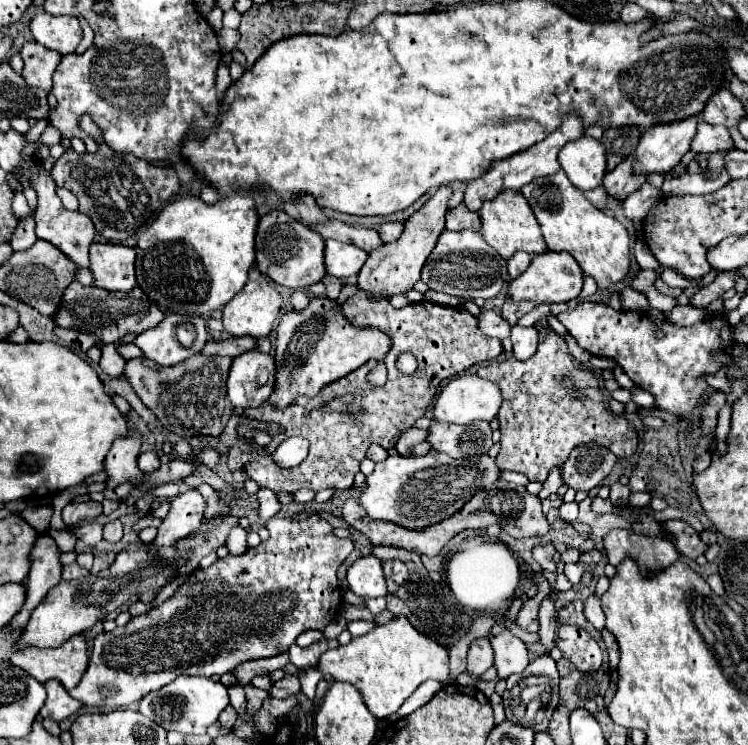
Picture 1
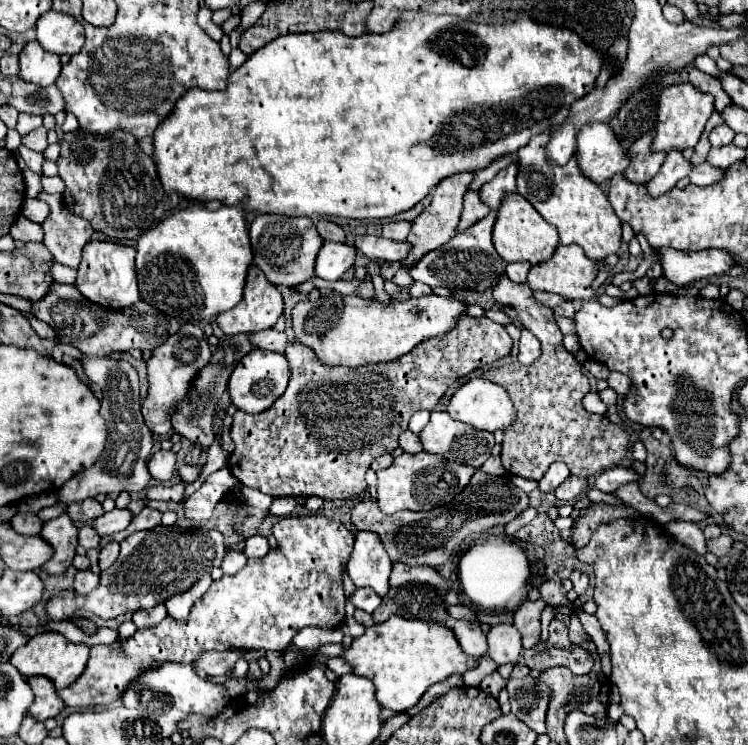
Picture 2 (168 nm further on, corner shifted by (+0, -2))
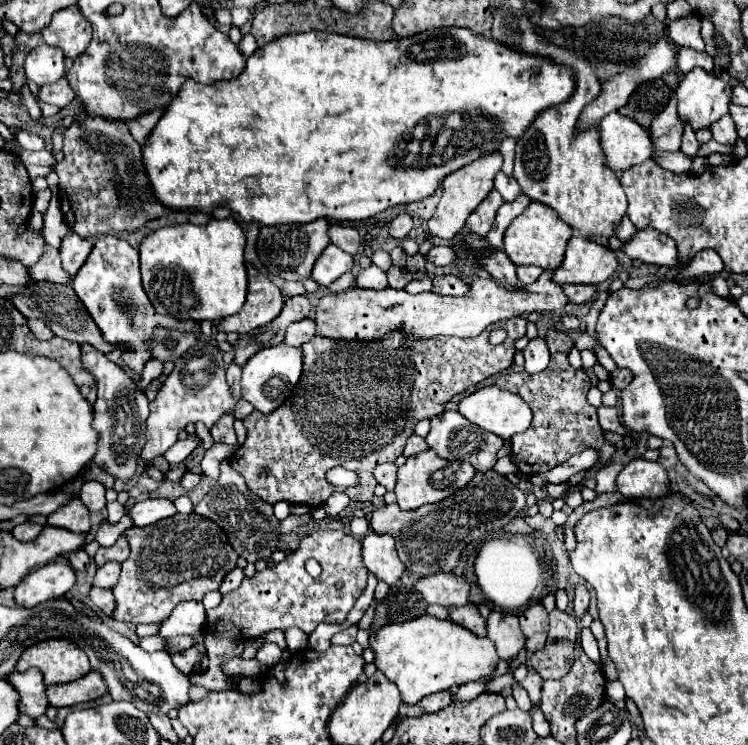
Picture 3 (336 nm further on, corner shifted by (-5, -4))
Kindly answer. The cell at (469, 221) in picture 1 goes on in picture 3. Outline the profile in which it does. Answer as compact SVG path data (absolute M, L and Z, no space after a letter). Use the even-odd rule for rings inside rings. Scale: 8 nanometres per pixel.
M494 189L494 191L470 213L470 217L466 219L468 229L470 229L472 233L484 237L484 235L490 231L490 227L492 227L492 223L494 223L494 217L496 217L496 211L498 211L498 207L500 207L502 203L504 203L502 195Z

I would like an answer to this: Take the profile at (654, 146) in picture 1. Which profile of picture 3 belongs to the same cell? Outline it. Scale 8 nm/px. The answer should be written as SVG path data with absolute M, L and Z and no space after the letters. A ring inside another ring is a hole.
M694 67L678 83L676 97L680 117L698 131L728 113L732 85L702 67Z

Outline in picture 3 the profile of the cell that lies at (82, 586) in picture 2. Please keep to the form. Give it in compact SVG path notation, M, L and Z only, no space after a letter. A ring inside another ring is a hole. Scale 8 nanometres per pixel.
M92 587L90 599L92 599L92 603L94 603L98 609L102 609L106 615L112 615L112 611L114 611L114 607L116 607L116 599L114 599L114 595L112 595L110 589Z

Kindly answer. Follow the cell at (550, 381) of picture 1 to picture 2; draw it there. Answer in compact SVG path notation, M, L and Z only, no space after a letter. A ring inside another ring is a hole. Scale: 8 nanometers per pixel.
M501 277L499 283L493 287L493 297L497 303L501 305L511 305L517 313L519 323L529 329L539 341L541 341L541 355L535 363L531 365L519 365L519 363L503 363L497 367L491 367L487 371L483 371L485 379L491 379L493 383L499 383L511 397L513 405L515 405L515 421L503 431L503 449L501 449L501 463L505 467L505 471L509 471L511 475L519 475L523 479L533 479L533 481L541 481L543 475L547 473L549 465L555 461L561 461L569 467L569 471L577 477L591 477L597 473L603 473L605 469L615 467L629 451L629 433L625 429L621 429L619 425L611 423L605 415L595 415L589 413L583 407L583 397L589 393L589 379L583 375L581 365L577 363L575 355L569 353L563 347L563 335L555 323L553 311L539 305L533 297L531 297L531 289L527 283L513 283L507 277Z

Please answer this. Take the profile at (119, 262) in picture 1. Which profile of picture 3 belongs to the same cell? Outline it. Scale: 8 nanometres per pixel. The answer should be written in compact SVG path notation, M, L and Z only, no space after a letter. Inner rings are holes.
M112 235L98 237L84 267L74 275L72 289L76 291L76 295L88 309L88 313L92 315L94 323L100 327L104 341L108 341L112 345L124 345L122 361L128 365L128 369L134 375L142 375L144 365L152 359L150 343L152 343L152 331L156 327L168 327L168 329L176 329L180 333L192 333L196 337L202 335L200 323L168 319L154 311L148 295L142 289L138 249L132 247L124 239L118 239Z

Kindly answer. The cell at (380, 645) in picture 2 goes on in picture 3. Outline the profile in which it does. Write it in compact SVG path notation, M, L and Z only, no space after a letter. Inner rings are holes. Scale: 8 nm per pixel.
M430 615L384 625L370 635L370 645L376 651L376 667L398 685L402 701L408 705L416 705L422 697L438 691L450 691L470 681L490 679L500 661L488 637L472 635L448 619L440 621Z

